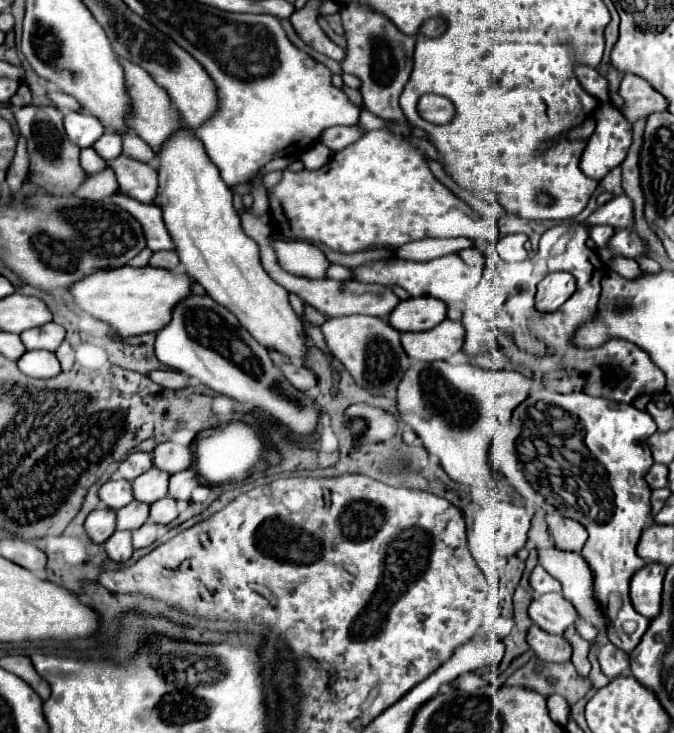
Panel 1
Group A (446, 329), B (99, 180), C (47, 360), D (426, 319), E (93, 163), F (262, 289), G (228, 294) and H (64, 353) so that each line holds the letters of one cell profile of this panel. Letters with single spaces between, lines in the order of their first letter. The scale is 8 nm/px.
A
B
C
D
E
F G
H

